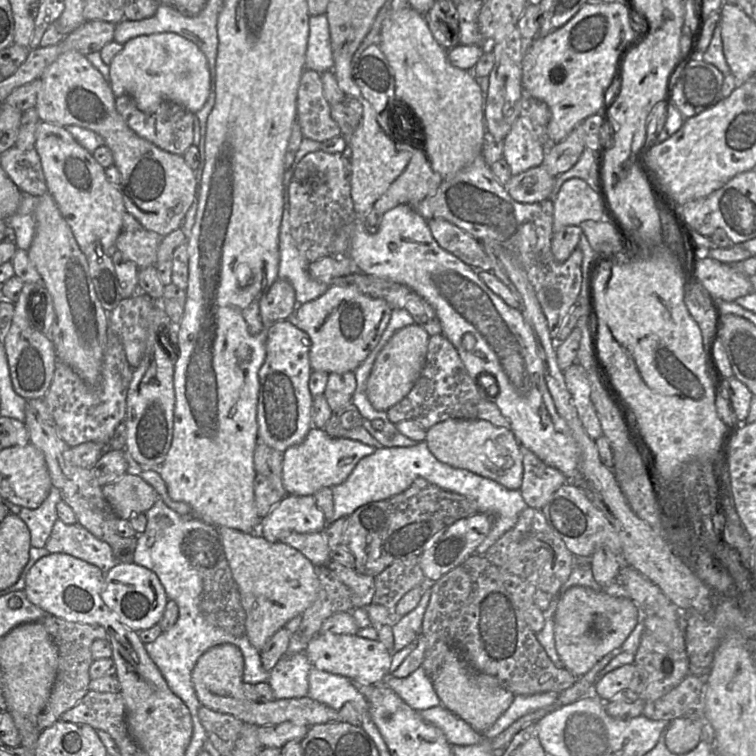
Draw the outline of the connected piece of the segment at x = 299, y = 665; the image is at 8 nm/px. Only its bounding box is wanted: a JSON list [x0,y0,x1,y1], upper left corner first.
[267,653,312,698]

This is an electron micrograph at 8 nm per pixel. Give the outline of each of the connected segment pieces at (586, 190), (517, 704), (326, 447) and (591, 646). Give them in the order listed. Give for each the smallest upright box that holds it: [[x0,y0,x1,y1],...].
[[553,178,604,234],[483,691,559,740],[283,427,376,496],[554,586,641,677]]

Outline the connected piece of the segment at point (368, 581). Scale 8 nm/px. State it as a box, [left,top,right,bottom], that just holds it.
[327,560,374,609]

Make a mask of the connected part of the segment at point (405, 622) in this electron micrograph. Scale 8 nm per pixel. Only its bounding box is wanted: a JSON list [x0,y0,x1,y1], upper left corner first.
[393,580,435,653]

